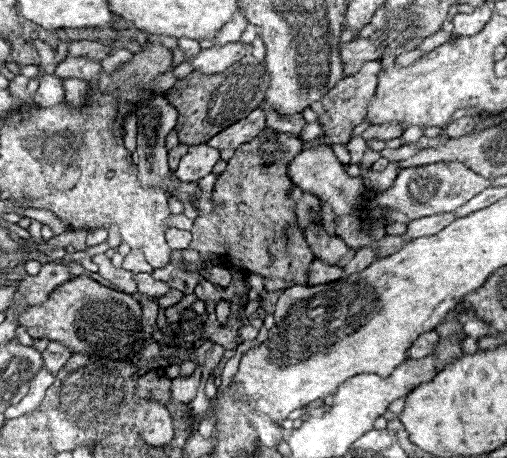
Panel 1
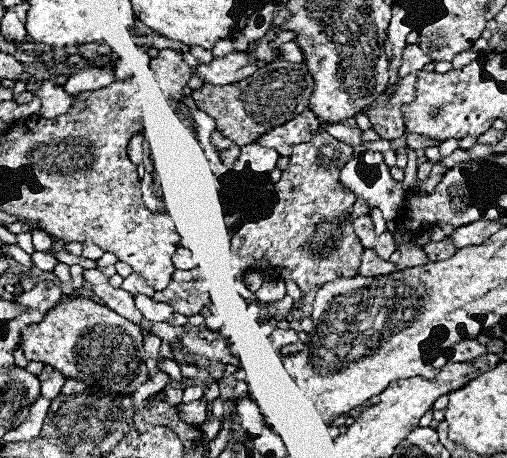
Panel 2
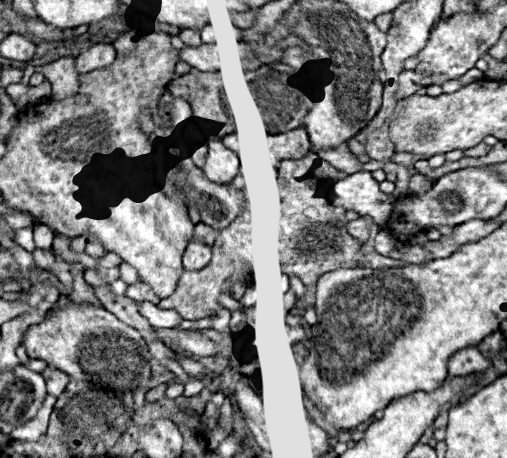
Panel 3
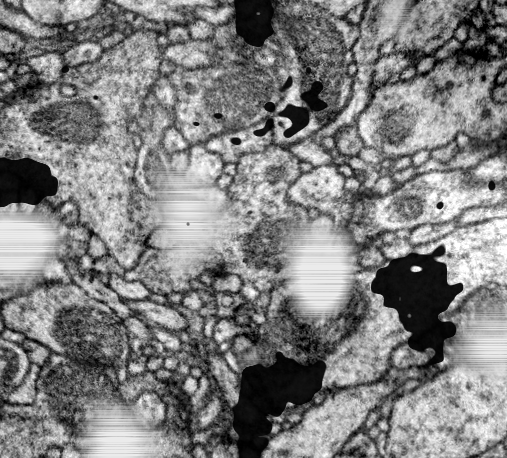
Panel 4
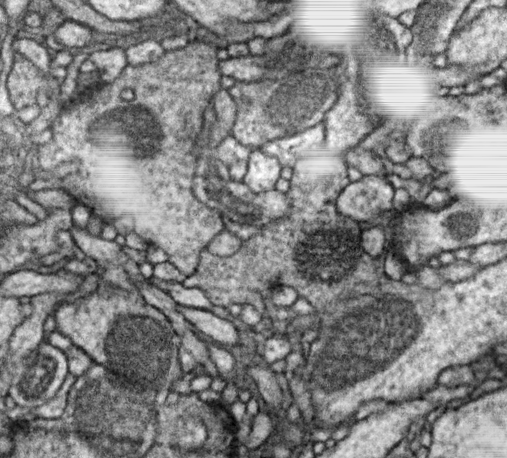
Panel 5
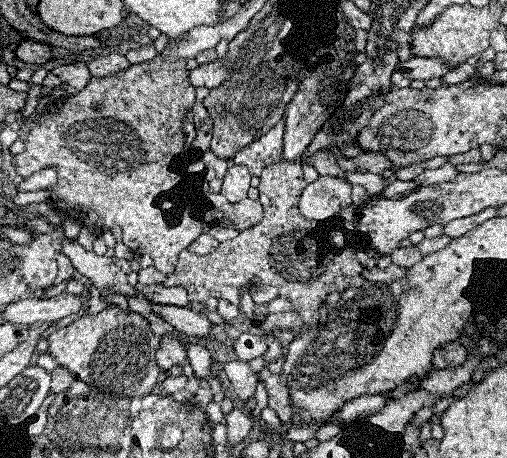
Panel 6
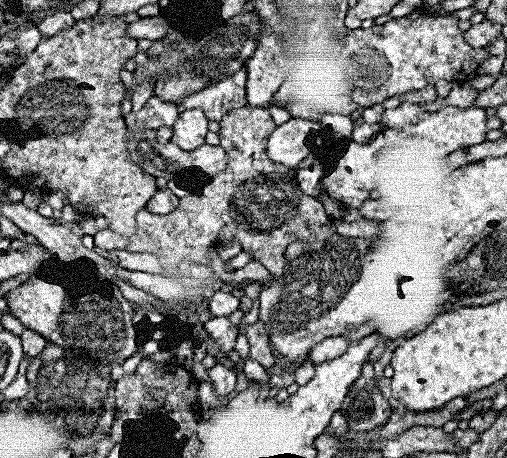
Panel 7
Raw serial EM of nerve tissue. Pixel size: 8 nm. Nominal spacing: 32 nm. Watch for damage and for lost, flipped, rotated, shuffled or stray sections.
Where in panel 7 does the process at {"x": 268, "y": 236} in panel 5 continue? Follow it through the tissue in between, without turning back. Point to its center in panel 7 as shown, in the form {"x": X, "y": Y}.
{"x": 258, "y": 204}

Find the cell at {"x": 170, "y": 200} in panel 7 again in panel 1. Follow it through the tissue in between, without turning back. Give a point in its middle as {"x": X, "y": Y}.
{"x": 177, "y": 239}

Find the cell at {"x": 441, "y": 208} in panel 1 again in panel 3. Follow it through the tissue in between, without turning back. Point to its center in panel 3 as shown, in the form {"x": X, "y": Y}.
{"x": 473, "y": 193}

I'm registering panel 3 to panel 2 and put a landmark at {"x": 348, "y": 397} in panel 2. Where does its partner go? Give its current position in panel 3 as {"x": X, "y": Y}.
{"x": 355, "y": 412}

